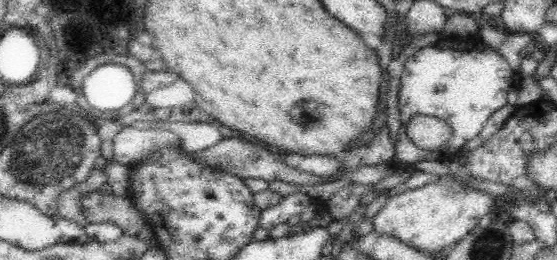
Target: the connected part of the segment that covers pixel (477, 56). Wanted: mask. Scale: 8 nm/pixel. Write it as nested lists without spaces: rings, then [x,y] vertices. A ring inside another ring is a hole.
[[[441,37],[437,42],[422,47],[404,62],[404,69],[400,79],[400,91],[398,91],[398,107],[400,107],[400,121],[402,127],[399,129],[398,140],[395,142],[395,163],[412,165],[418,161],[446,160],[456,155],[468,141],[474,139],[484,127],[486,121],[494,111],[498,111],[507,104],[506,95],[518,86],[519,77],[511,68],[511,65],[499,54],[495,48],[488,46],[484,49],[482,45],[470,45],[463,39],[450,39]],[[413,115],[432,115],[443,119],[452,128],[450,139],[433,150],[420,149],[410,141],[406,135],[404,126]]]

